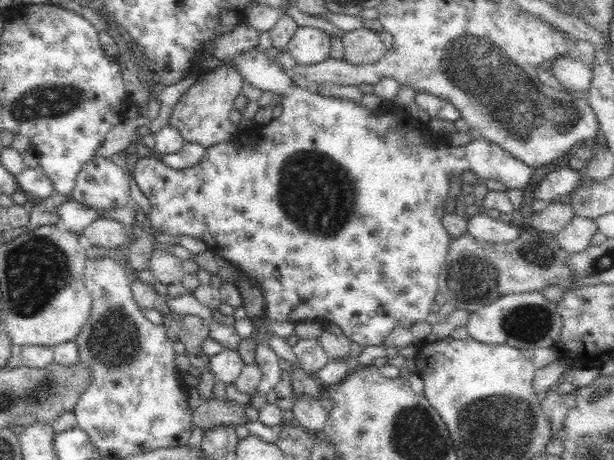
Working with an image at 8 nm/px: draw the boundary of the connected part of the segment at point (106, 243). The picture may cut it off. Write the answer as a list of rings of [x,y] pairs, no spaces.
[[[98,218],[82,231],[87,245],[106,247],[109,249],[123,245],[128,239],[124,226],[114,219]]]

